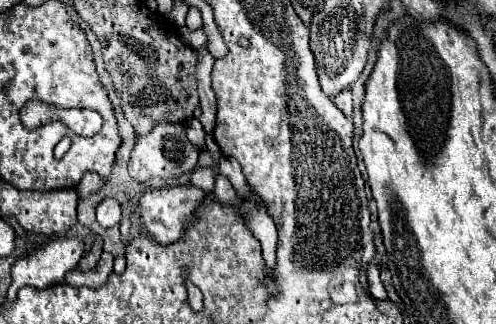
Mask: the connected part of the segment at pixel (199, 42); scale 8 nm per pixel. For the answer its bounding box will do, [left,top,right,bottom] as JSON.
[179,26,207,48]

